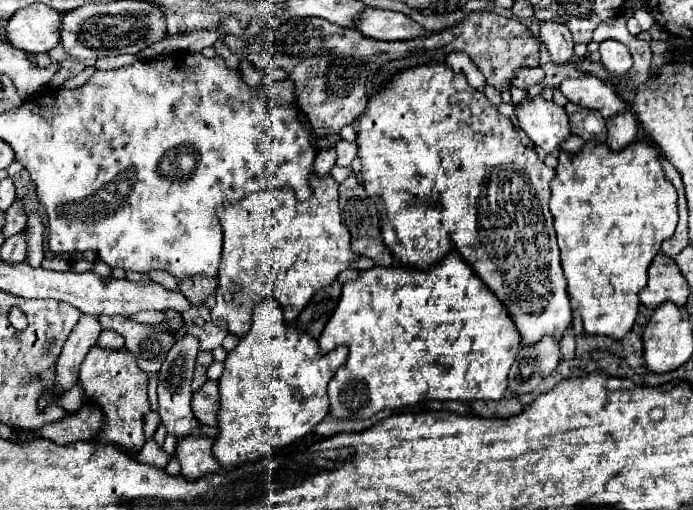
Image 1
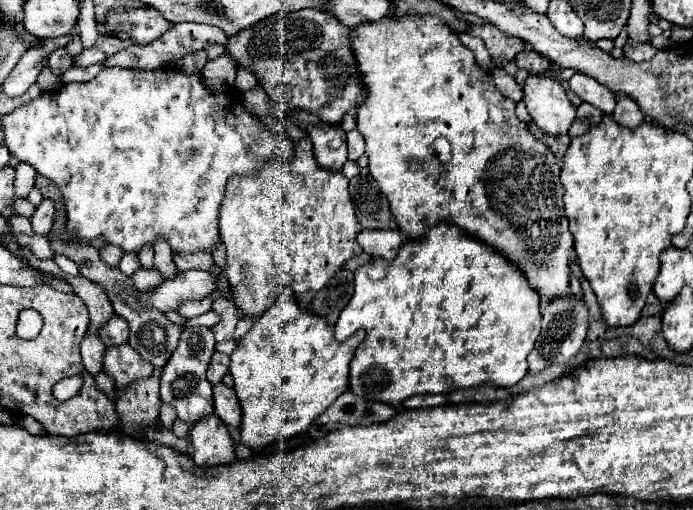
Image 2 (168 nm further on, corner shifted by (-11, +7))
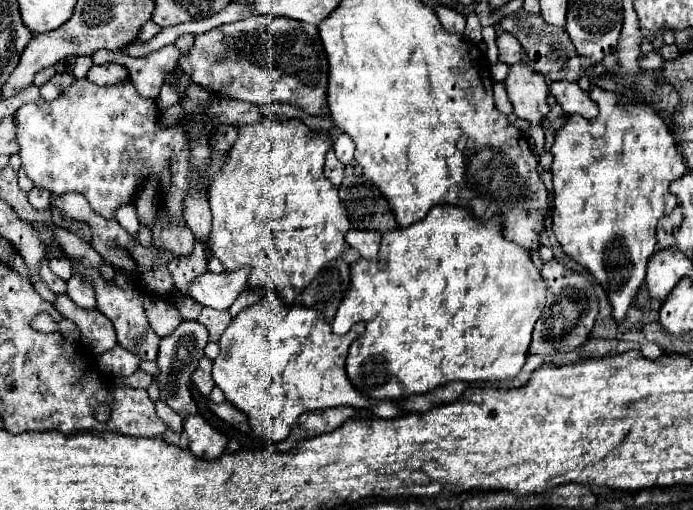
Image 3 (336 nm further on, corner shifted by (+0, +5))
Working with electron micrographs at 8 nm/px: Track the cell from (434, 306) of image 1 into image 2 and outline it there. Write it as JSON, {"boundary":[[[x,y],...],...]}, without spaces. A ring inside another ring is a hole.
{"boundary":[[[440,223],[434,229],[430,229],[424,237],[408,239],[400,247],[394,261],[374,258],[364,267],[360,267],[354,273],[354,285],[356,285],[354,295],[352,295],[350,303],[342,309],[342,313],[334,325],[334,337],[338,341],[348,339],[358,329],[366,329],[366,339],[358,345],[354,359],[350,363],[350,391],[354,395],[364,397],[364,399],[372,399],[378,403],[386,403],[386,405],[398,405],[412,395],[426,395],[426,393],[444,393],[446,395],[446,393],[456,391],[456,389],[476,387],[476,385],[484,385],[484,383],[492,383],[496,387],[512,387],[528,373],[526,355],[532,351],[534,341],[538,339],[540,321],[542,321],[538,293],[528,285],[524,275],[514,265],[510,265],[498,251],[492,251],[492,247],[482,245],[478,239],[470,237],[468,233],[460,231],[458,227],[448,225],[448,223]]]}

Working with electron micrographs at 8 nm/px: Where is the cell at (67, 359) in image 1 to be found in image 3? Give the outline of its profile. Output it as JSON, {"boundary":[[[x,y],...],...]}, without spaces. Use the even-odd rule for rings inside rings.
{"boundary":[[[73,273],[71,279],[67,281],[67,295],[75,305],[83,309],[95,309],[96,307],[95,289],[85,277],[81,277],[81,273]]]}

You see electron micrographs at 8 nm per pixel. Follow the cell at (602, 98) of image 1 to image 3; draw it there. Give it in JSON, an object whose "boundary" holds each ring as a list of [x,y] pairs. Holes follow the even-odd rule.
{"boundary":[[[553,81],[549,85],[549,93],[557,99],[567,115],[581,115],[585,119],[597,117],[597,105],[591,103],[589,95],[581,91],[575,81]]]}

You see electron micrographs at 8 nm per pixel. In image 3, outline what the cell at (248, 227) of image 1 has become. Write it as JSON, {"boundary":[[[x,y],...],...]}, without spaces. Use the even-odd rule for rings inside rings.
{"boundary":[[[269,115],[265,117],[263,121],[259,123],[253,123],[253,125],[237,125],[237,141],[235,145],[229,149],[227,153],[227,159],[225,159],[225,165],[221,167],[221,171],[213,177],[211,185],[209,185],[209,205],[211,205],[211,215],[213,215],[213,225],[211,225],[211,249],[213,249],[213,255],[219,257],[227,271],[237,271],[245,265],[251,267],[251,273],[249,273],[249,287],[255,289],[255,287],[265,287],[265,285],[271,285],[275,287],[281,295],[289,297],[289,295],[299,295],[311,281],[313,277],[317,275],[317,271],[331,259],[337,259],[349,245],[345,243],[345,233],[349,231],[351,223],[349,223],[349,217],[347,217],[347,211],[345,207],[341,205],[341,199],[339,199],[339,193],[337,193],[337,187],[333,187],[333,183],[329,183],[329,179],[323,175],[323,163],[325,163],[325,155],[327,151],[331,149],[333,145],[333,139],[331,139],[331,133],[329,131],[313,131],[309,129],[301,119],[289,119],[289,117],[283,117],[283,115]]]}

